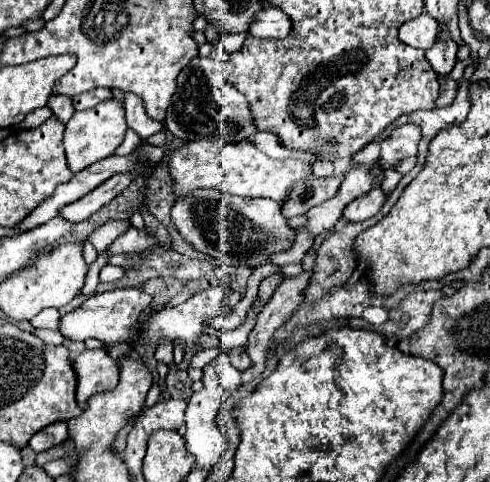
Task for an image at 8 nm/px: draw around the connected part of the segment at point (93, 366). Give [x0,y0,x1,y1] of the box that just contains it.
[73,349,119,403]

